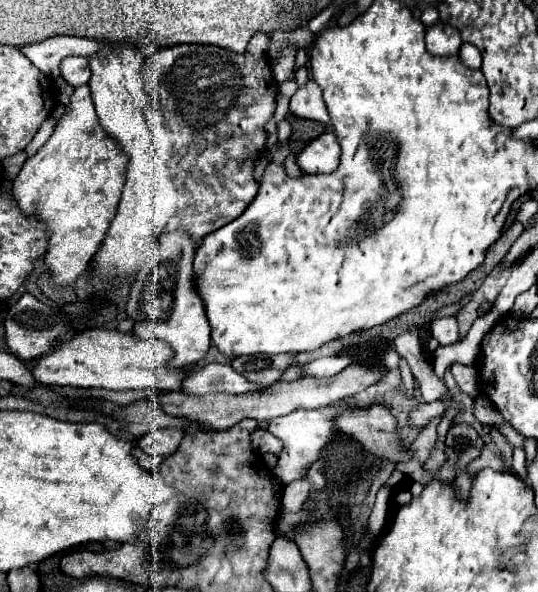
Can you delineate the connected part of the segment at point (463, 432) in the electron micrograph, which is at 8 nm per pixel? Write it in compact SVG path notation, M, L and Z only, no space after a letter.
M453 423L447 431L447 439L445 439L445 445L455 445L455 441L461 441L461 437L469 439L469 443L473 447L483 447L483 441L479 439L479 433L467 425L467 423Z

